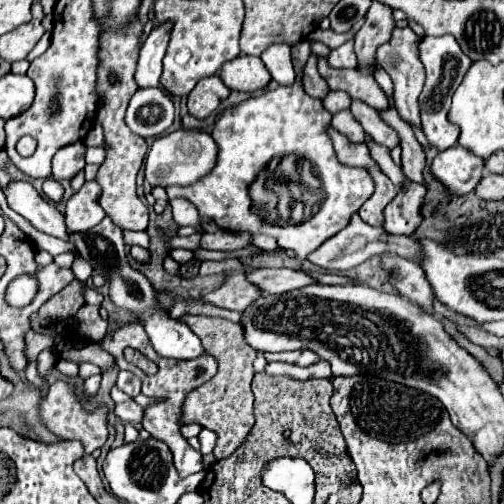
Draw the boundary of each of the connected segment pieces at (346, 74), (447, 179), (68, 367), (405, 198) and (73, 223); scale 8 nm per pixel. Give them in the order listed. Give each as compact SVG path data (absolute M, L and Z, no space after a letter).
M319 57L319 73L327 79L329 87L333 91L347 91L351 99L361 99L373 109L381 111L387 109L389 101L385 91L379 87L379 83L373 79L371 73L365 73L361 69L335 69L327 63L327 57Z
M453 145L433 159L431 175L443 183L447 195L467 195L483 177L483 159Z
M58 358L56 368L67 377L75 377L79 375L79 368L76 363L67 361L66 359Z
M407 181L405 187L393 197L393 201L385 207L385 223L383 229L393 235L413 235L415 225L419 225L419 207L423 203L425 185Z
M85 181L83 187L67 201L65 207L65 225L69 231L87 231L105 217L103 207L99 205L101 187L97 181Z

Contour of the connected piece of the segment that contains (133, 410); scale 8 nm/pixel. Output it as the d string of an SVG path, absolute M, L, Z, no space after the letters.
M135 401L119 403L119 405L115 405L115 415L125 423L141 423L143 421L143 407L139 407Z

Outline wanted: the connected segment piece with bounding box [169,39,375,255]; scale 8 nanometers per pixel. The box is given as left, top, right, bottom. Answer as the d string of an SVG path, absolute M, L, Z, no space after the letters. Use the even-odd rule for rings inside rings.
M307 39L291 49L292 62L297 74L297 81L293 85L287 87L279 85L277 89L265 91L233 107L227 107L211 133L213 139L219 143L219 163L215 165L215 171L211 171L207 179L201 179L191 187L177 187L177 191L173 191L175 187L169 189L171 197L189 199L197 207L199 215L213 219L221 229L249 231L255 235L265 233L275 237L279 247L305 255L315 251L323 241L327 241L335 233L339 233L349 223L351 213L359 211L359 207L375 191L373 179L365 169L343 165L337 159L333 141L327 133L327 129L331 127L331 113L323 107L321 99L309 97L302 87L301 72L310 54L311 45ZM283 155L297 155L309 159L309 163L319 169L325 201L321 203L319 211L311 219L299 225L271 227L269 223L263 223L259 215L253 215L249 187L269 161Z

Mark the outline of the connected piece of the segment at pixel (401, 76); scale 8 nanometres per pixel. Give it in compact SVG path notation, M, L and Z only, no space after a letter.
M393 27L391 39L377 49L377 63L391 75L393 85L395 85L393 103L395 103L399 115L407 123L415 123L415 125L419 125L417 99L419 99L423 81L425 81L425 69L423 69L423 63L419 61L419 43L421 43L421 35L417 35L411 27Z

